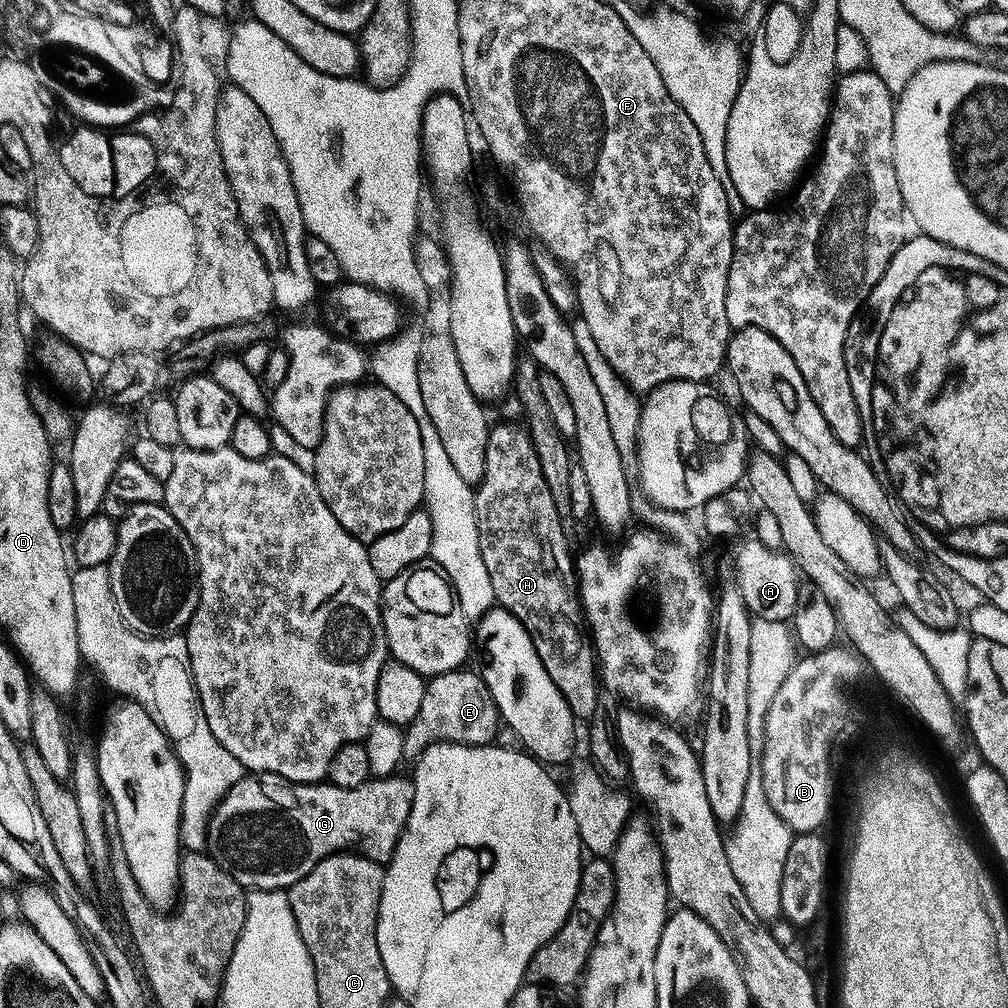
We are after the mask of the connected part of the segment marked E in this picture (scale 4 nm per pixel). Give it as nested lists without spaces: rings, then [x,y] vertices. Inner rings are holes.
[[[459,670],[427,681],[425,697],[418,716],[404,733],[404,759],[415,762],[431,744],[468,744],[472,748],[493,743],[496,731],[502,728],[500,712],[490,690],[475,671]]]

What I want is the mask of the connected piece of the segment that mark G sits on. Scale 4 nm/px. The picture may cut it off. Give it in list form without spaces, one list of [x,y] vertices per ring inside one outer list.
[[[265,772],[245,775],[244,779],[238,782],[238,786],[234,786],[227,792],[224,799],[217,804],[215,812],[212,813],[212,818],[208,821],[207,851],[215,864],[230,874],[230,878],[234,878],[245,890],[253,892],[290,890],[298,882],[302,882],[302,878],[309,876],[326,858],[351,852],[366,856],[375,864],[387,866],[391,864],[394,854],[398,850],[398,842],[410,822],[410,810],[414,810],[416,785],[411,779],[403,780],[402,777],[403,775],[397,774],[391,778],[373,778],[367,784],[358,786],[358,790],[342,790],[338,786],[327,782],[322,784],[295,784],[286,778],[278,778],[274,774],[266,774]]]

